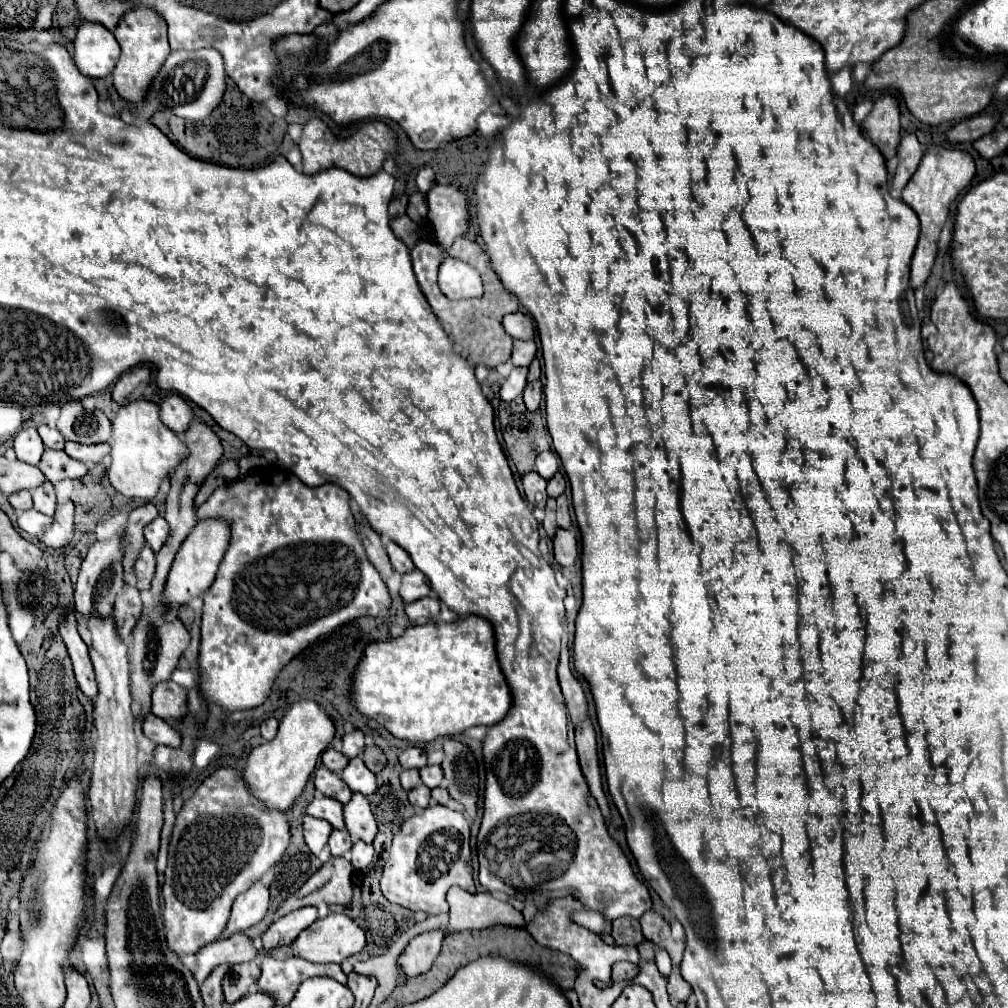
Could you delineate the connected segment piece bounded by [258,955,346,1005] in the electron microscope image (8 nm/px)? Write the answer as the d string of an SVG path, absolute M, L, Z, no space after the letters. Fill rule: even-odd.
M262 955L262 975L258 979L258 987L264 993L270 993L276 997L276 1005L288 1005L292 1001L294 993L298 991L300 983L310 977L332 977L338 983L346 985L346 975L340 969L340 965L316 965L310 961L304 961L300 957L290 959L274 959L268 955Z

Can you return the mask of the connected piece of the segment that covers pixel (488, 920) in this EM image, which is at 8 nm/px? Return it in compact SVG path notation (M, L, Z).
M460 887L448 889L450 923L446 931L488 929L492 925L524 927L526 921L510 903L494 899L490 893L468 893Z

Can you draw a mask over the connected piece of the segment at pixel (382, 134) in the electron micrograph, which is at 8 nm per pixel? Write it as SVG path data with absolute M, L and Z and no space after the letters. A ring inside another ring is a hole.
M310 119L304 125L302 139L300 139L300 153L304 159L304 173L314 175L330 167L344 169L356 177L370 177L378 173L384 165L384 159L396 157L398 155L398 145L396 145L396 133L382 121L366 121L364 125L356 127L354 131L346 135L334 135L328 125L320 119Z

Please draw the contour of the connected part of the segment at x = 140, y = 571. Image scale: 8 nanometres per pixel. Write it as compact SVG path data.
M146 545L134 565L134 573L136 573L136 589L144 591L144 589L150 589L150 583L154 579L154 567L156 567L156 555L154 551Z

